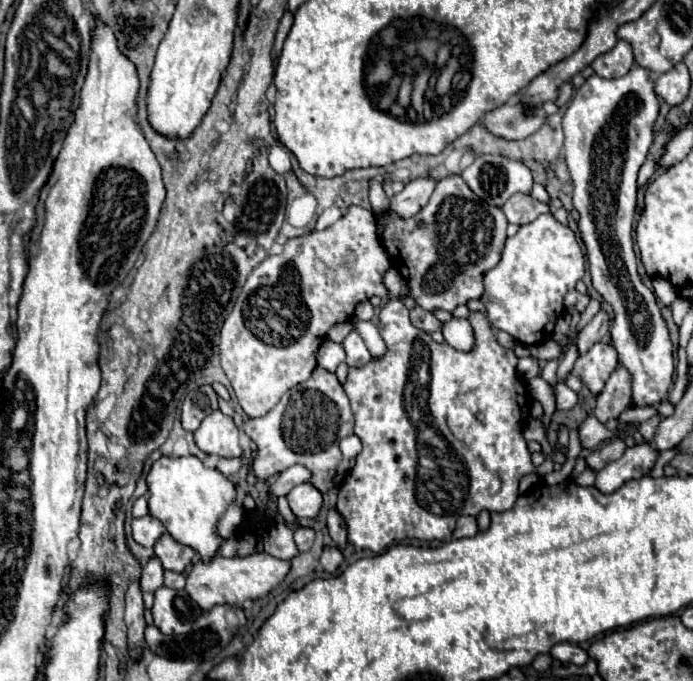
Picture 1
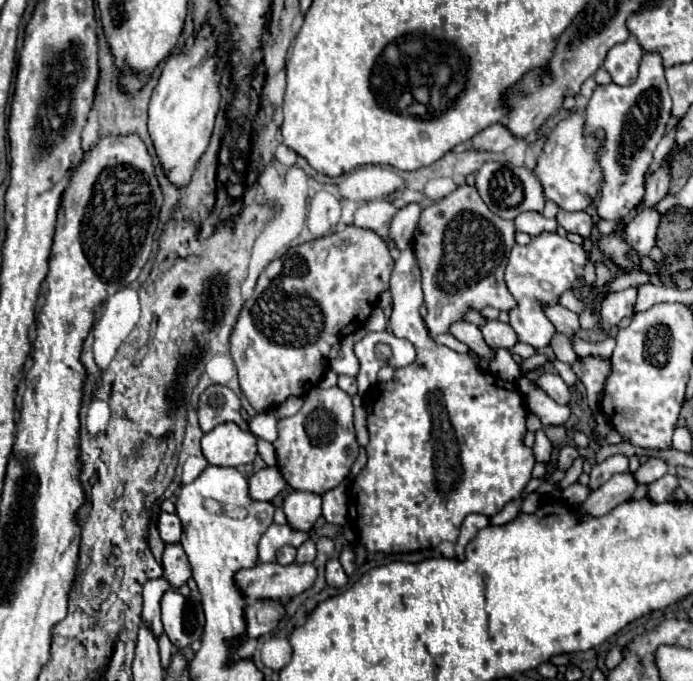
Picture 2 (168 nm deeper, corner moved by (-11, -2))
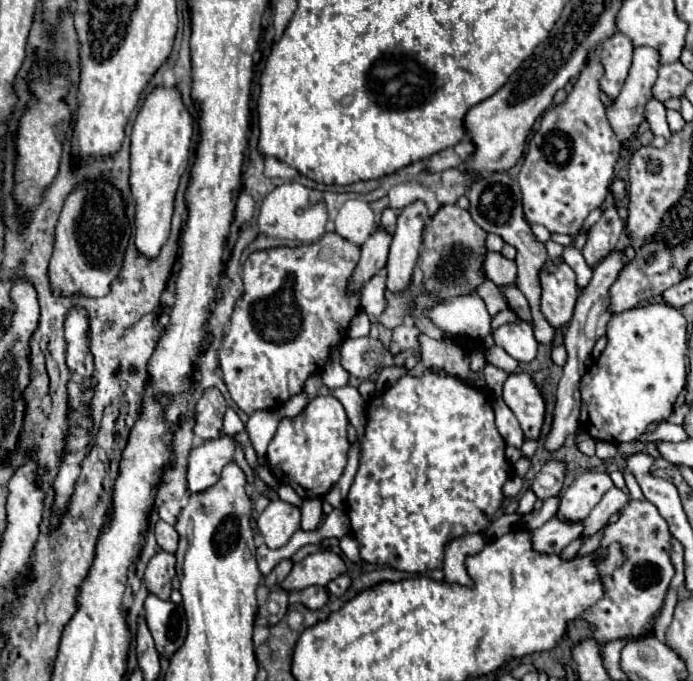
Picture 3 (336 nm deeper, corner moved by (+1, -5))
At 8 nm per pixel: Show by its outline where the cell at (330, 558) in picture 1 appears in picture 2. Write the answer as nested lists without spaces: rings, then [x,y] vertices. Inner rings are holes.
[[[336,558],[328,560],[328,564],[326,564],[326,582],[332,588],[342,588],[348,582],[348,576],[344,574],[344,570]]]

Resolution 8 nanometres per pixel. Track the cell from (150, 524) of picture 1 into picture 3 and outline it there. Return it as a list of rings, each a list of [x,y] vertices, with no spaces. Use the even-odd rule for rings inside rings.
[[[158,521],[156,523],[156,529],[154,529],[154,535],[156,535],[156,541],[158,545],[168,551],[168,553],[176,553],[176,547],[178,547],[178,533],[172,525],[168,525],[166,521]]]

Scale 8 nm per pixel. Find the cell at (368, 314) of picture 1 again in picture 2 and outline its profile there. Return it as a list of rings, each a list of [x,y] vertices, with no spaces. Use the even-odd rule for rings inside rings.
[[[374,308],[372,316],[366,322],[366,328],[368,330],[386,330],[388,328],[388,322],[386,322],[386,316],[384,316],[382,308]]]

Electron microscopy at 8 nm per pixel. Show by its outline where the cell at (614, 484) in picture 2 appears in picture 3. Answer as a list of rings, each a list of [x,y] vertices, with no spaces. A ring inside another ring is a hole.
[[[558,515],[546,521],[540,529],[534,531],[532,535],[532,545],[536,551],[542,553],[560,553],[566,545],[570,545],[574,539],[580,537],[584,529],[584,521],[570,521],[570,519],[560,519]]]

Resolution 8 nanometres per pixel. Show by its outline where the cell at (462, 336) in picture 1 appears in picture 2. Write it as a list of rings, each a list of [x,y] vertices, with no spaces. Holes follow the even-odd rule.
[[[500,348],[500,350],[494,350],[496,352],[496,360],[490,362],[492,364],[492,372],[504,380],[510,380],[510,382],[518,382],[520,380],[520,370],[518,370],[518,364],[512,360],[510,352]]]

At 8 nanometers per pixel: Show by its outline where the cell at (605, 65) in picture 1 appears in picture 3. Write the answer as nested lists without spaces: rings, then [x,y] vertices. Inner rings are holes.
[[[616,33],[602,43],[600,63],[604,67],[604,75],[600,77],[600,89],[608,97],[618,97],[632,63],[632,51],[634,45],[622,33]]]

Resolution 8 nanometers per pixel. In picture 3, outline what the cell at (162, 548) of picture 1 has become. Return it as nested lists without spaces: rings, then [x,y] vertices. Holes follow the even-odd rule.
[[[158,551],[148,561],[144,583],[146,583],[148,591],[158,595],[160,599],[170,599],[172,577],[176,575],[174,563],[176,563],[176,557],[172,553],[168,553],[168,551]]]

